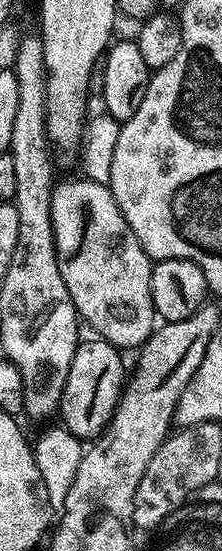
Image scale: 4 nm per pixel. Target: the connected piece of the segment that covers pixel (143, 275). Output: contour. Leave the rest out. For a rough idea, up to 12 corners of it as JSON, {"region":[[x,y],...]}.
{"region":[[58,181],[50,216],[78,317],[120,350],[157,324],[152,259],[108,185]]}

